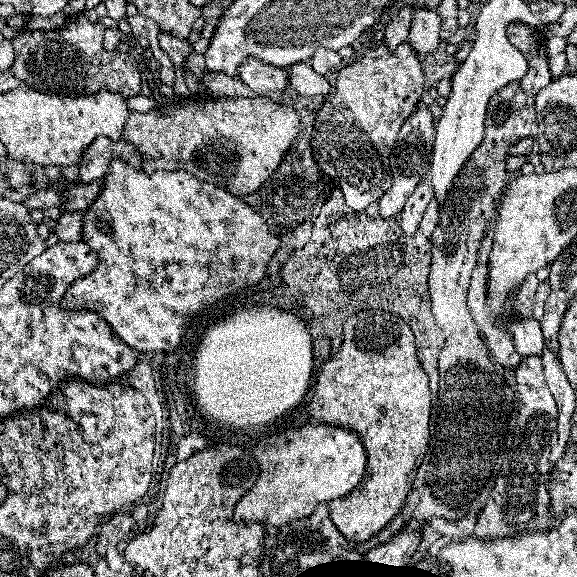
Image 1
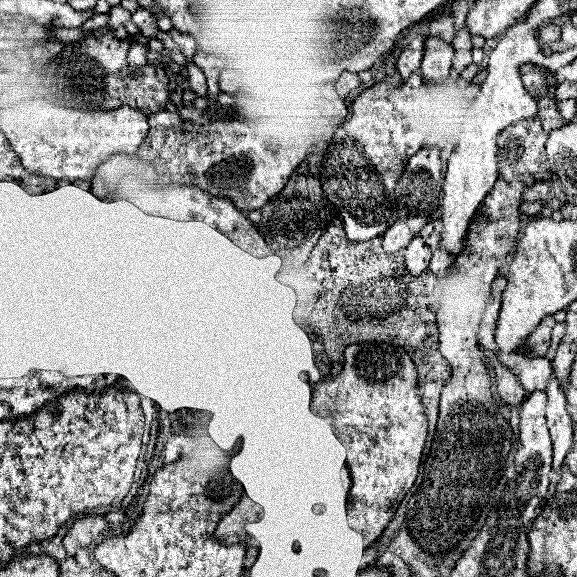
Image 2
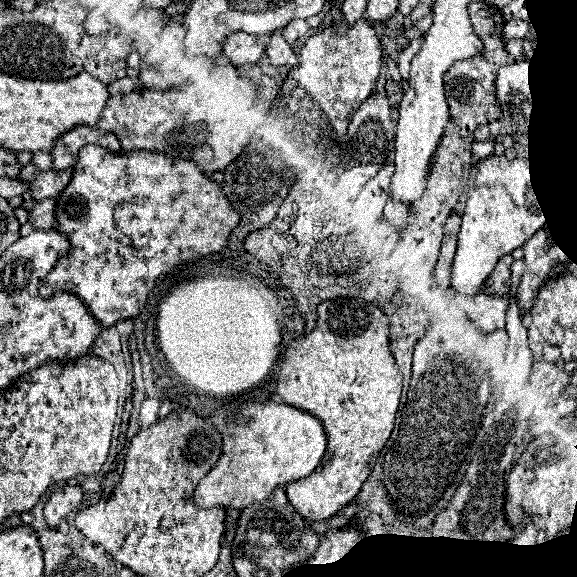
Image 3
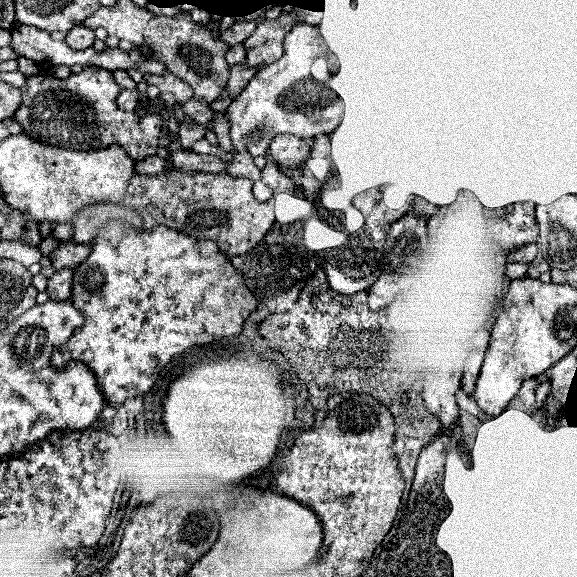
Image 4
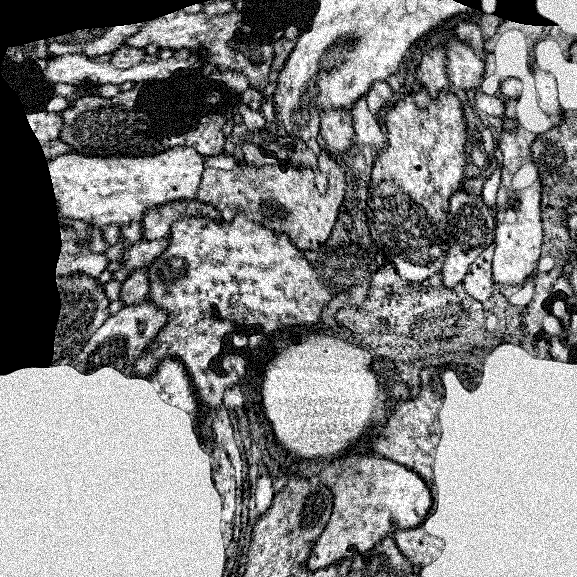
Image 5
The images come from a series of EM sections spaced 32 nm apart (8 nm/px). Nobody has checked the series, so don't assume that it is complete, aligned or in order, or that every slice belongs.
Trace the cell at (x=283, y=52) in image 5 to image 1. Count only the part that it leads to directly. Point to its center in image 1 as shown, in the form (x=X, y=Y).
(x=212, y=14)

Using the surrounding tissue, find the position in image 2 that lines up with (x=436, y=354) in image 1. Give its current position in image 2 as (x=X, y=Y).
(x=439, y=388)

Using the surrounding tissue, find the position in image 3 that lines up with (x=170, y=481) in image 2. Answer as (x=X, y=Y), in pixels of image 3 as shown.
(x=148, y=446)

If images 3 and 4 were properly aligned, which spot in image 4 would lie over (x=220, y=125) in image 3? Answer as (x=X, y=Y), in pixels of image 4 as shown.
(x=245, y=212)

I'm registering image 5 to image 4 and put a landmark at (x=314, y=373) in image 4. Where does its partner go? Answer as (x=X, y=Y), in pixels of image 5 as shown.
(x=399, y=353)

